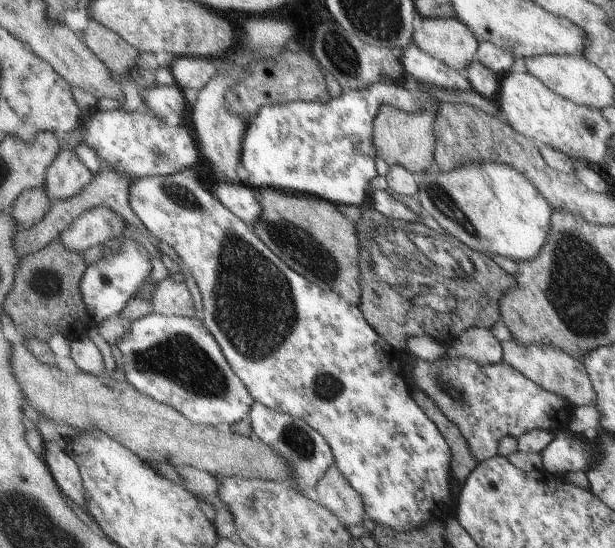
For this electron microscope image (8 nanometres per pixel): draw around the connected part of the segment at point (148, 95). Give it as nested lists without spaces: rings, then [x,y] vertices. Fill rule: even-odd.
[[[176,82],[173,87],[153,86],[153,88],[141,90],[141,94],[145,104],[151,108],[155,115],[160,115],[168,119],[169,122],[175,122],[175,120],[185,120],[183,117],[187,112],[187,106],[191,106],[184,90]]]

